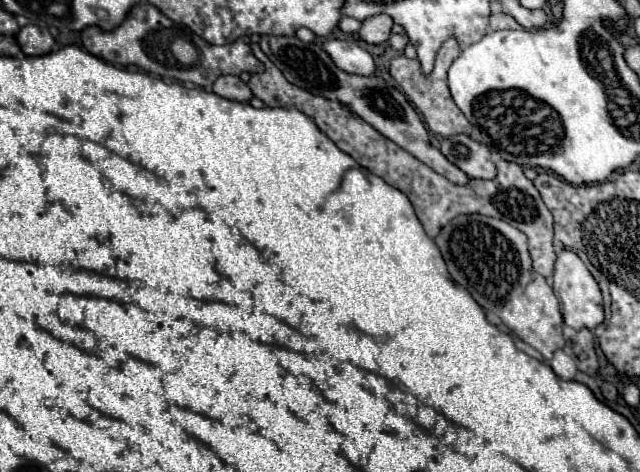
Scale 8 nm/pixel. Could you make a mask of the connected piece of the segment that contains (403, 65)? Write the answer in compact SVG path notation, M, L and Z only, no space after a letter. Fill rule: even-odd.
M449 37L443 47L437 51L437 57L435 57L435 67L429 75L425 75L421 71L421 65L417 59L407 59L405 55L399 55L399 57L393 57L391 59L391 65L389 65L389 73L391 77L397 81L397 85L401 87L401 91L405 93L405 97L417 107L417 111L425 117L425 123L427 127L435 133L435 135L441 135L441 137L451 137L451 135L457 135L457 133L465 133L465 135L471 135L471 129L469 129L469 121L465 121L465 115L457 109L457 105L453 103L451 99L451 93L449 93L449 87L447 87L447 69L449 65L453 63L453 59L461 53L461 47L457 43L455 37Z

